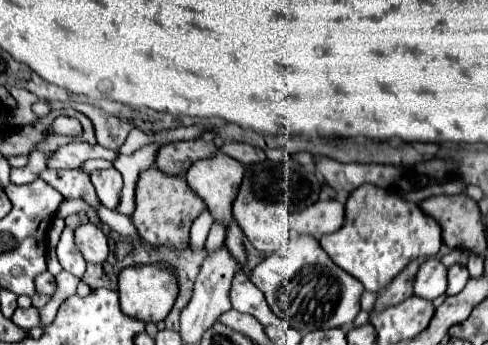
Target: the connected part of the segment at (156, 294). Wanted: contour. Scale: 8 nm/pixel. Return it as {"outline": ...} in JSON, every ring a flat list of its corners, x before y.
{"outline":[[161,263,135,265,135,267,125,267,119,273,121,311,129,317,141,319,145,323,159,323,169,315,177,295,179,295,179,281,173,269,169,269,167,265,161,265]]}

